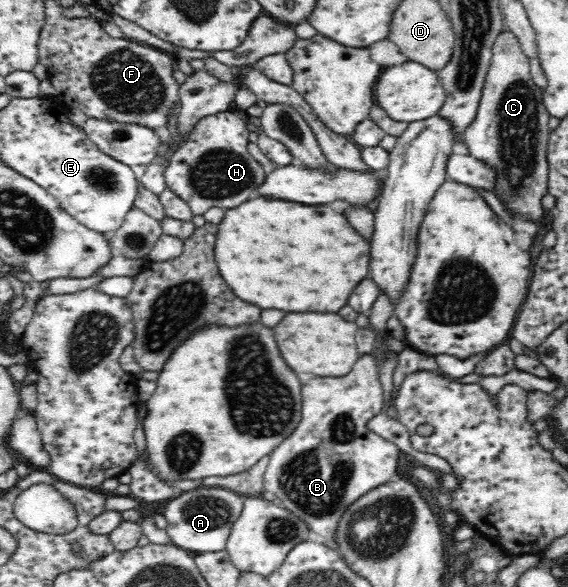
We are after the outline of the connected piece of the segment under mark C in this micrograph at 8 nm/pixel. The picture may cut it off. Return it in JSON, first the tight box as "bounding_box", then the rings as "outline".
{"bounding_box":[465,33,550,223],"outline":[[[499,33],[479,99],[475,121],[465,129],[465,151],[495,170],[495,193],[513,216],[531,214],[536,223],[547,215],[541,198],[548,193],[548,139],[550,113],[543,104],[542,89],[529,74],[529,58],[514,33]]]}

